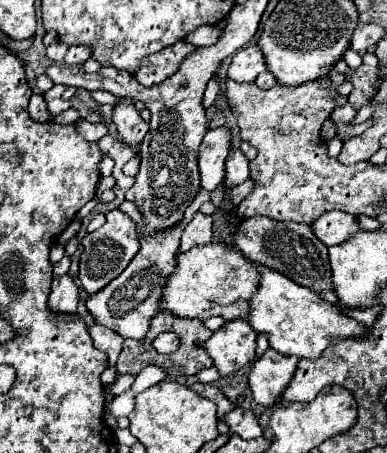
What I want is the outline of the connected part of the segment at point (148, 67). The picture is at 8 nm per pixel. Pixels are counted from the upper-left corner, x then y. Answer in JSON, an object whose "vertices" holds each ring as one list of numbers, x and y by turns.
{"vertices":[[177,41,175,45,169,45,167,49,159,51,159,53,151,53,151,57,143,59,139,73,135,73,135,79,144,87,157,85,163,79,171,77,179,69,181,61,193,51,195,51,193,45]]}

